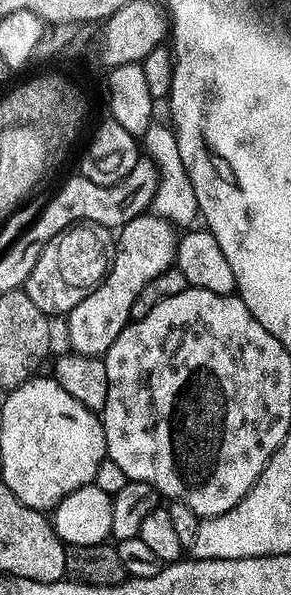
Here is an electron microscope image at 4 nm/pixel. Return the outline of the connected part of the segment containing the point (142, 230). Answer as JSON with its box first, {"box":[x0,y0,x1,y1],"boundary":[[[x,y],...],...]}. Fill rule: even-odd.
{"box":[72,214,178,358],"boundary":[[[145,214],[134,218],[119,230],[118,237],[120,241],[114,244],[110,271],[100,289],[92,295],[88,312],[84,312],[80,305],[80,312],[74,312],[80,324],[88,324],[88,328],[76,336],[76,342],[72,345],[77,353],[84,356],[100,358],[107,354],[114,341],[124,332],[129,309],[134,306],[138,296],[160,276],[169,275],[177,263],[178,232],[173,223],[163,216]]]}

